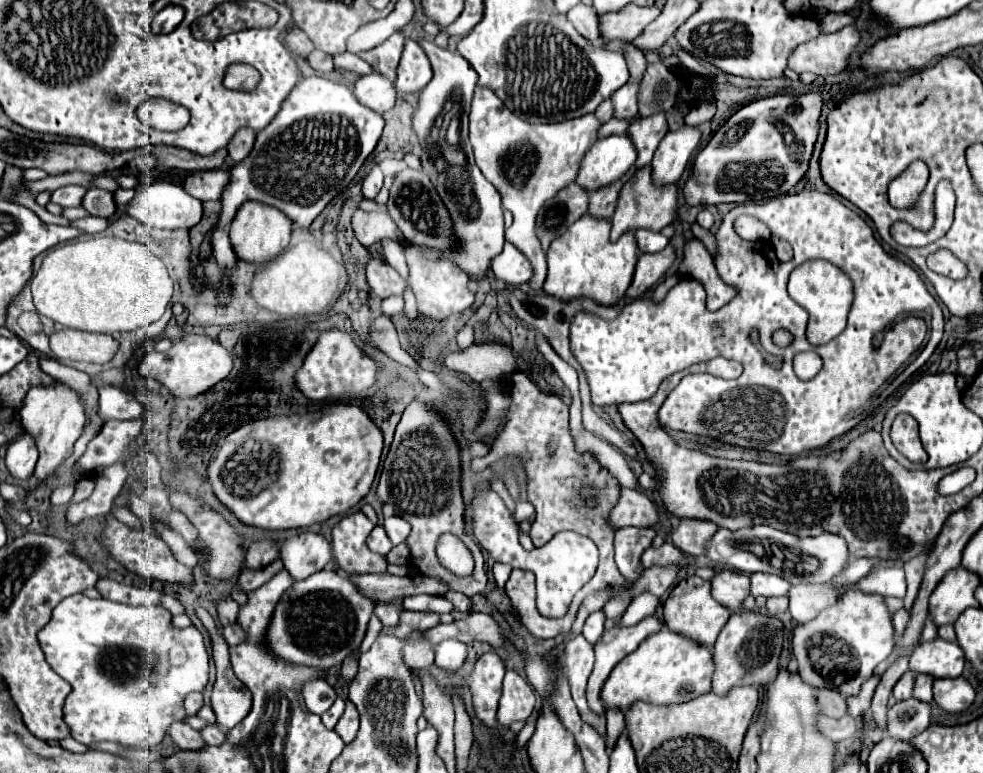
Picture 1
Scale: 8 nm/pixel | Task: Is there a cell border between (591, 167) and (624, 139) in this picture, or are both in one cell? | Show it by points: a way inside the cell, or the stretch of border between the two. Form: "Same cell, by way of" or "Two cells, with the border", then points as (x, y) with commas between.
Same cell, by way of (610, 155)

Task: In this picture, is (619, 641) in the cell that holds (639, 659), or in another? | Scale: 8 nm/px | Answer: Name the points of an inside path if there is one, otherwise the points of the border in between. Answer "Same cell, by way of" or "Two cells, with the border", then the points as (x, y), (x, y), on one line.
Two cells, with the border (611, 671), (614, 671), (615, 665), (618, 665), (624, 658), (627, 658), (627, 655), (633, 653), (649, 635), (654, 635)

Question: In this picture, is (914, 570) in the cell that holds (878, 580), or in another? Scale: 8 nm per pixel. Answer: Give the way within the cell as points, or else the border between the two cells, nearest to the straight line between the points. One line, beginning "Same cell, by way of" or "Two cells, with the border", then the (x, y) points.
Two cells, with the border (902, 565), (902, 568), (905, 570), (906, 582), (908, 585), (906, 590), (906, 597), (903, 600)

